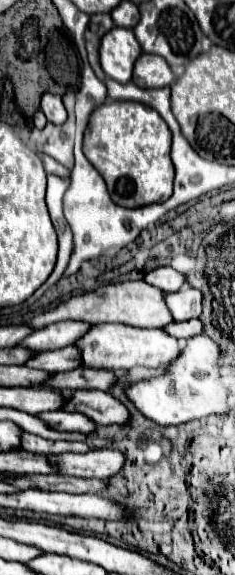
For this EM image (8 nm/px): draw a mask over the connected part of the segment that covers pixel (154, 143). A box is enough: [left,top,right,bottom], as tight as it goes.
[83,102,175,208]

